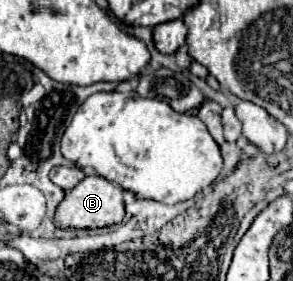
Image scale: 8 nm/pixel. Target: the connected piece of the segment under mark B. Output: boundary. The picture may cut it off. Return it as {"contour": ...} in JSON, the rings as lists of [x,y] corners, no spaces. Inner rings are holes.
{"contour":[[[86,176],[80,184],[76,184],[70,192],[66,192],[64,200],[56,208],[54,224],[58,228],[104,228],[120,224],[124,218],[124,202],[122,188],[100,176]]]}

